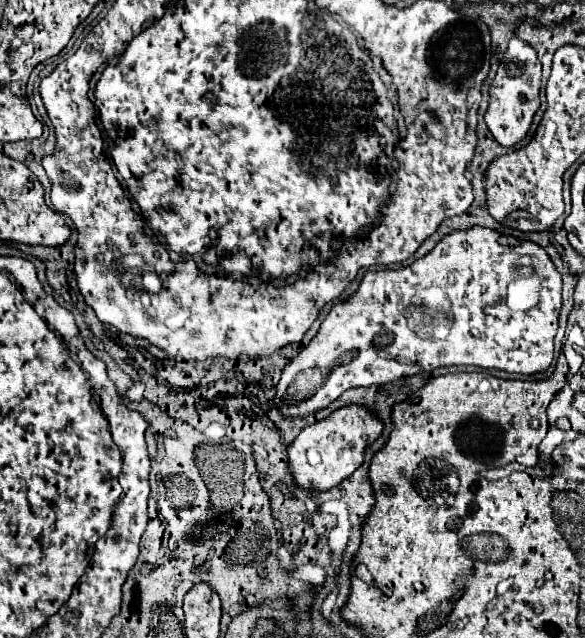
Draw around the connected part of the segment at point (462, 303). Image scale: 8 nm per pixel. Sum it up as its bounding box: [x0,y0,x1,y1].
[274,226,562,418]

